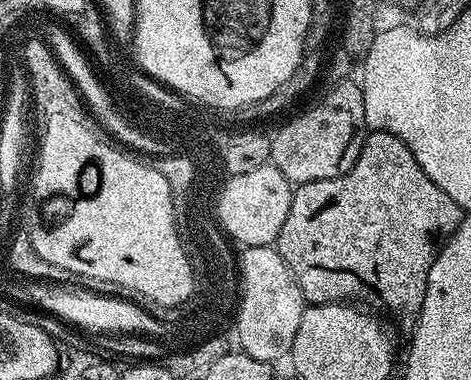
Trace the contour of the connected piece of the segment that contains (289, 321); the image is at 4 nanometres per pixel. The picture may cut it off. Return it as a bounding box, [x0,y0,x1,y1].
[237,245,304,363]

